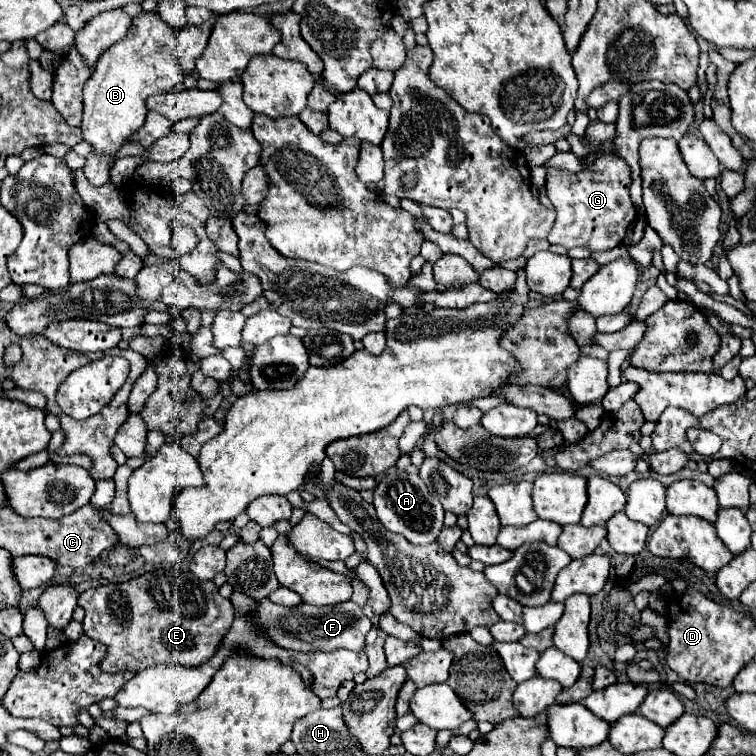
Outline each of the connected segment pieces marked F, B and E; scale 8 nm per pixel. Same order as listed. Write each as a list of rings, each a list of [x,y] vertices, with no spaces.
[[[260,600],[260,614],[256,614],[254,618],[260,622],[260,626],[268,634],[268,638],[272,638],[272,642],[278,642],[278,646],[282,646],[282,648],[300,650],[300,652],[312,652],[312,650],[330,652],[330,650],[338,650],[338,648],[362,652],[364,638],[372,628],[370,618],[352,600],[340,602],[336,606],[300,604],[294,608],[284,608],[284,606],[272,604],[270,600]]]
[[[142,12],[138,18],[134,18],[128,36],[120,40],[116,46],[110,46],[100,60],[94,66],[94,74],[84,86],[84,120],[82,120],[82,134],[84,140],[94,146],[94,154],[86,160],[84,174],[90,180],[92,186],[102,186],[110,180],[110,166],[114,162],[116,150],[132,136],[140,126],[144,124],[146,118],[146,98],[152,94],[164,94],[170,92],[174,86],[182,84],[184,72],[176,60],[176,36],[168,26],[156,18],[156,12]]]
[[[160,568],[132,578],[124,584],[90,588],[80,594],[78,602],[86,610],[82,622],[84,632],[98,642],[108,644],[108,656],[100,662],[100,670],[108,674],[116,674],[122,670],[138,672],[160,662],[176,662],[182,666],[198,666],[200,662],[208,662],[208,658],[212,658],[212,654],[216,652],[216,646],[220,646],[224,630],[228,630],[234,620],[230,600],[220,596],[216,584],[210,580],[200,582],[184,568]]]

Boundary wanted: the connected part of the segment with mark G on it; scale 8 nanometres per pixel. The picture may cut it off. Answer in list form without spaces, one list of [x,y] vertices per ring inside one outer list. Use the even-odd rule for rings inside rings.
[[[604,154],[600,156],[592,168],[582,170],[578,174],[548,168],[546,174],[546,194],[556,210],[556,222],[548,240],[528,240],[522,256],[528,260],[538,250],[548,250],[550,244],[570,248],[570,258],[588,258],[592,252],[612,250],[614,246],[624,242],[626,228],[636,218],[636,206],[630,200],[630,166],[620,156]],[[588,246],[588,248],[582,248]]]

